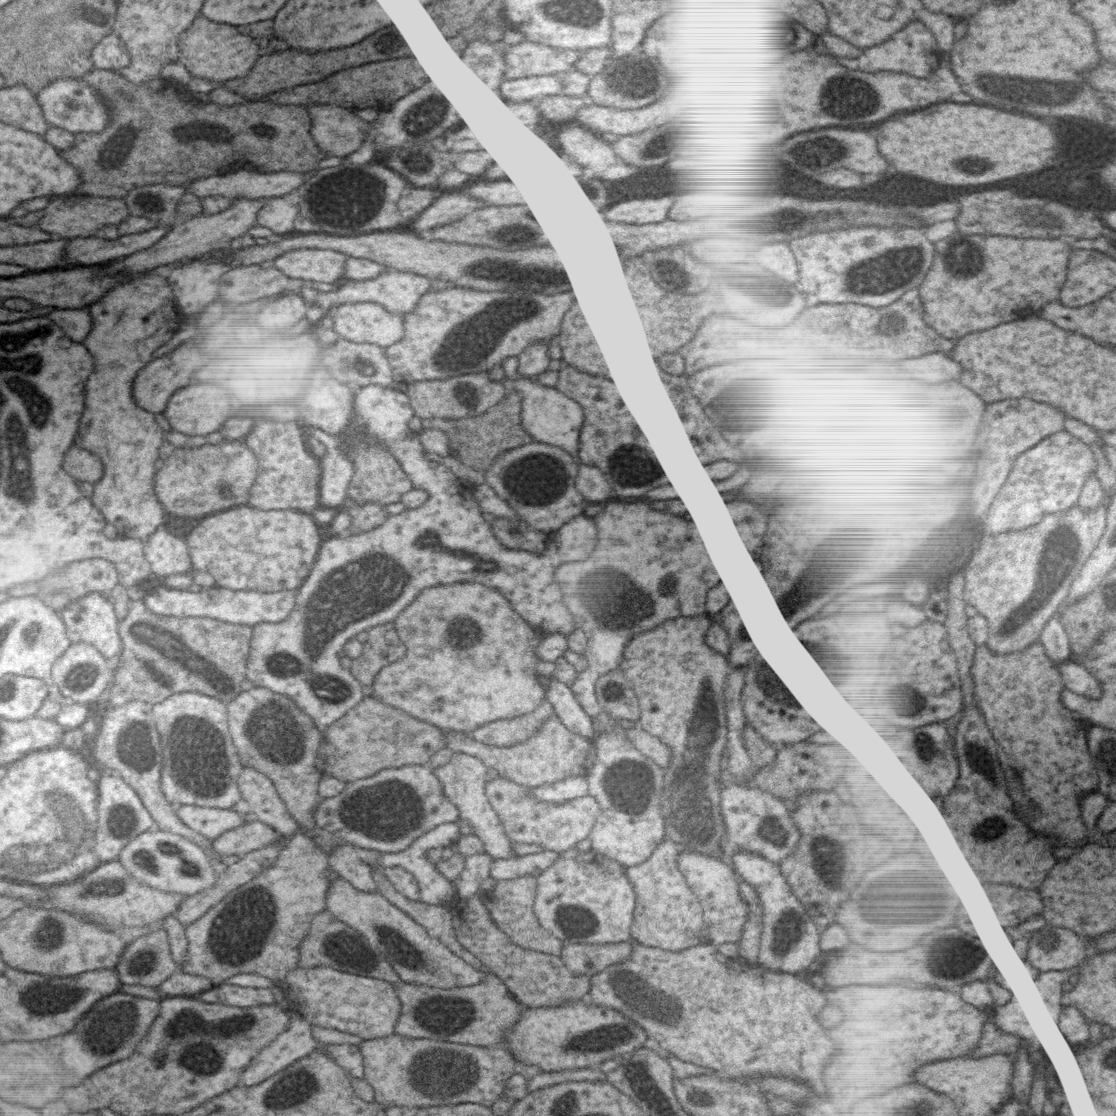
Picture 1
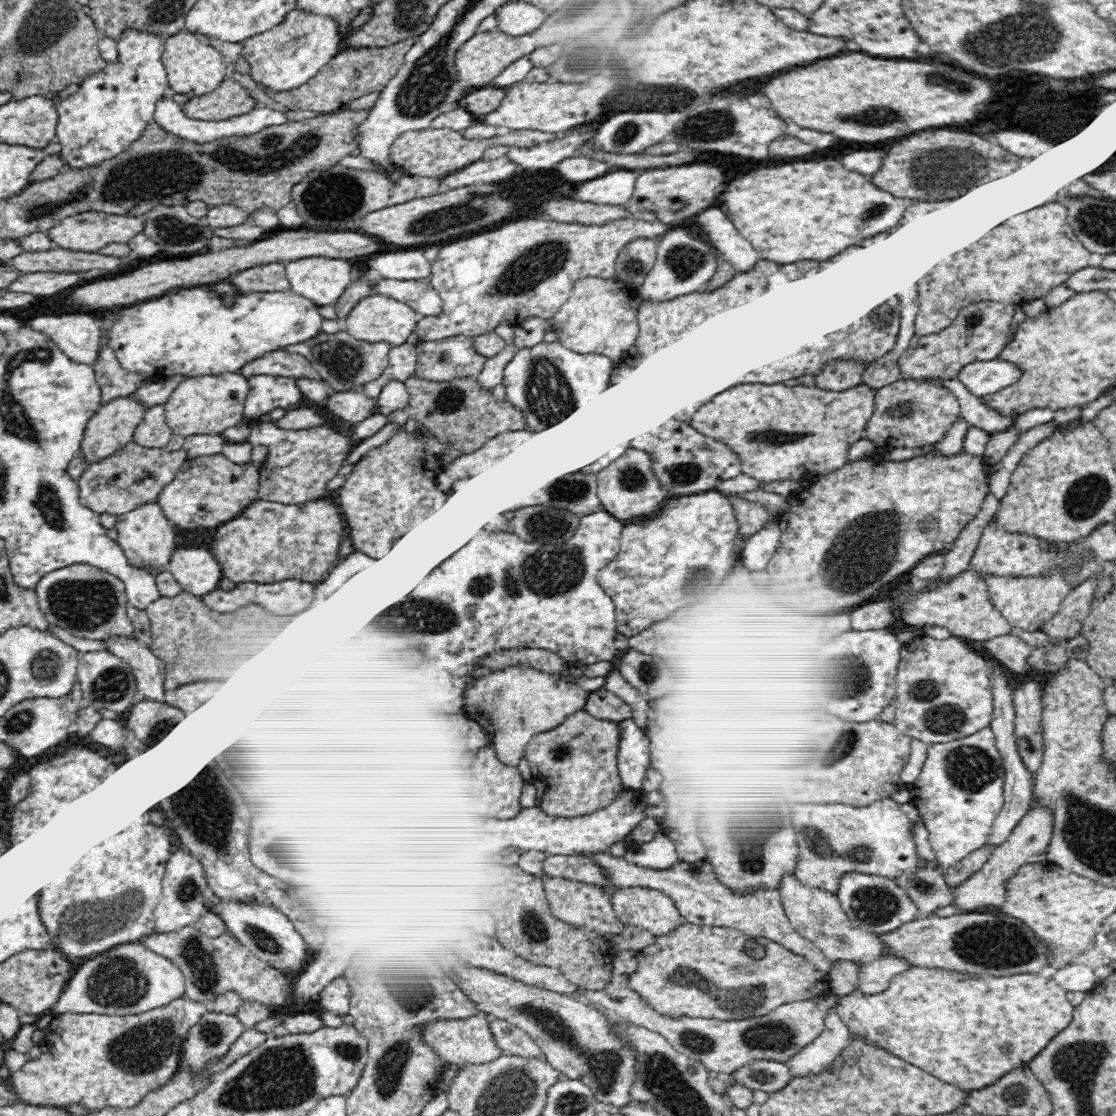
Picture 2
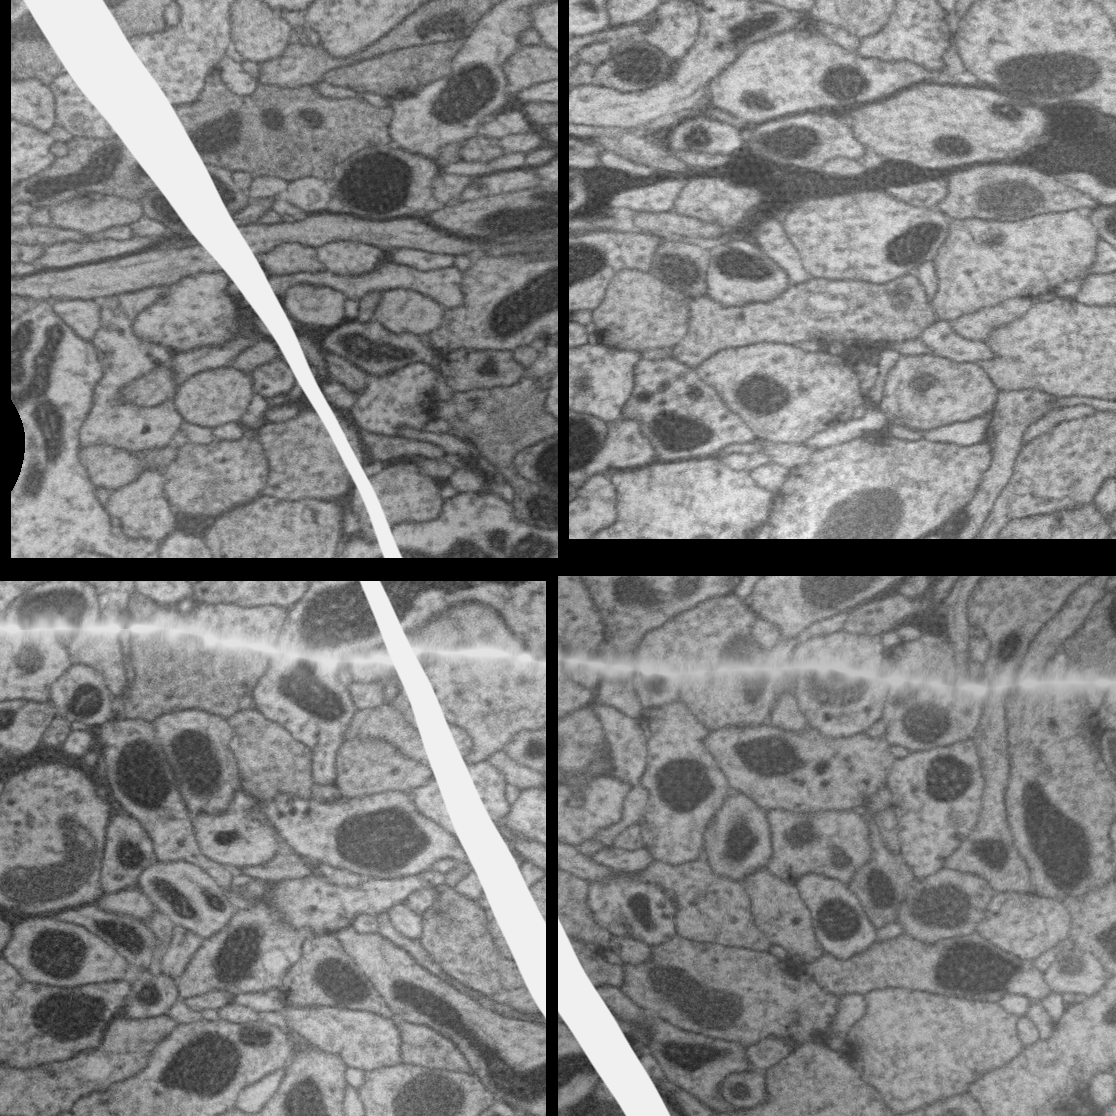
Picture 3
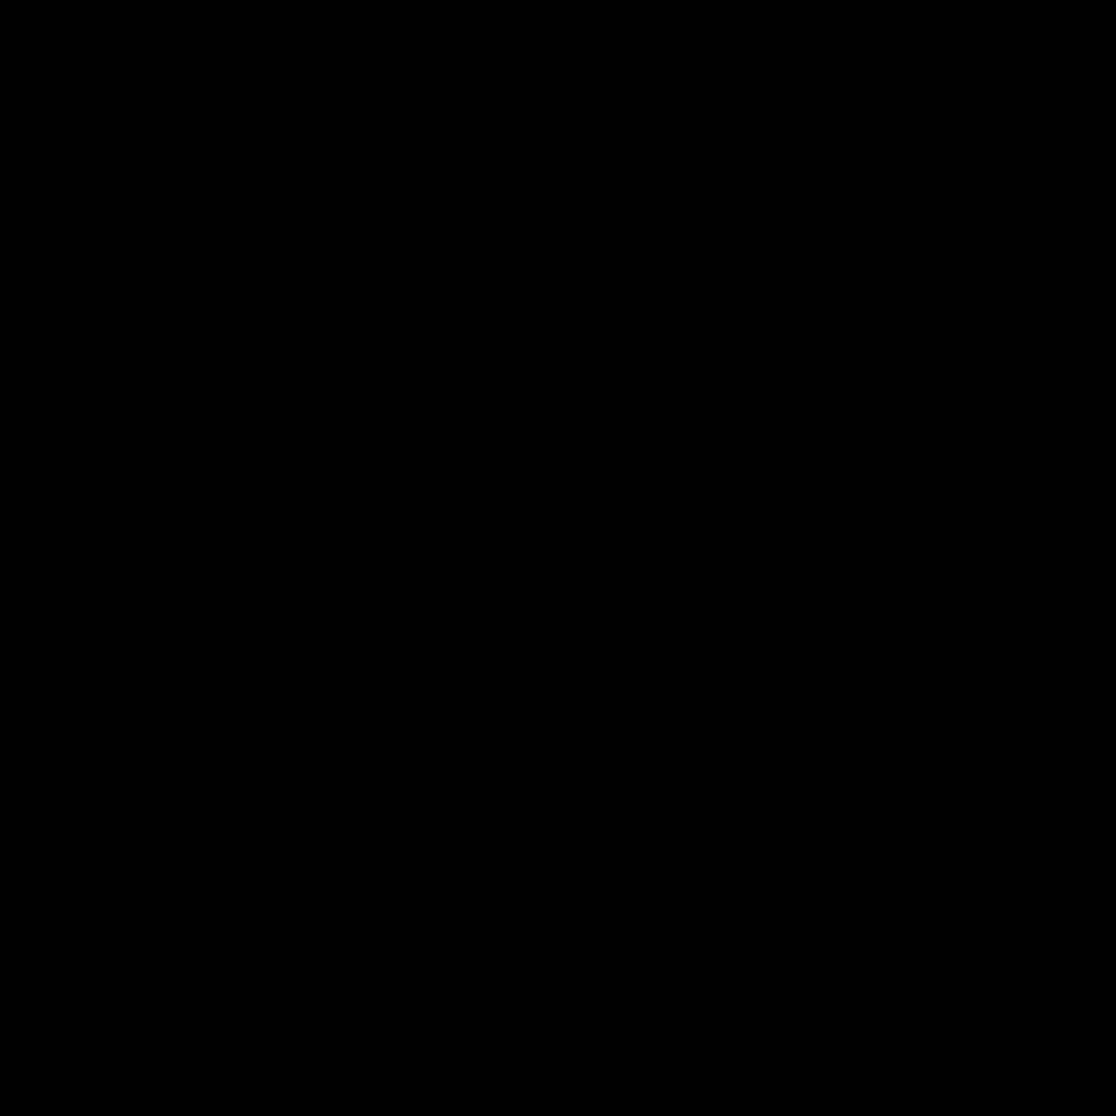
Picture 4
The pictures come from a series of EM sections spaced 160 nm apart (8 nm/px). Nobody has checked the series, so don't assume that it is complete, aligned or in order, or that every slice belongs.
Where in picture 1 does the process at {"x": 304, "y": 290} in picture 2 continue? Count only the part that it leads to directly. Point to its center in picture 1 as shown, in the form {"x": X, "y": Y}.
{"x": 312, "y": 265}

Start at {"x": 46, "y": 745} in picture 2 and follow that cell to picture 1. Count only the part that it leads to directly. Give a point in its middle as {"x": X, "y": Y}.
{"x": 14, "y": 697}

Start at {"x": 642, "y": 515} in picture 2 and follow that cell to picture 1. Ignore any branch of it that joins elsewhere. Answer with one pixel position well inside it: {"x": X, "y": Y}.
{"x": 592, "y": 482}

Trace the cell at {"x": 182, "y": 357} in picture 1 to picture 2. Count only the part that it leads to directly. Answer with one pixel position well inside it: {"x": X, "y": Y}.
{"x": 109, "y": 432}

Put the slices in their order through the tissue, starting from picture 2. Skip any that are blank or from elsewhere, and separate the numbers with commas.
2, 3, 1

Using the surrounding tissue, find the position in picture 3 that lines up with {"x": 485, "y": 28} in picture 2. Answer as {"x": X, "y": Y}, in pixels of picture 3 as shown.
{"x": 552, "y": 36}

